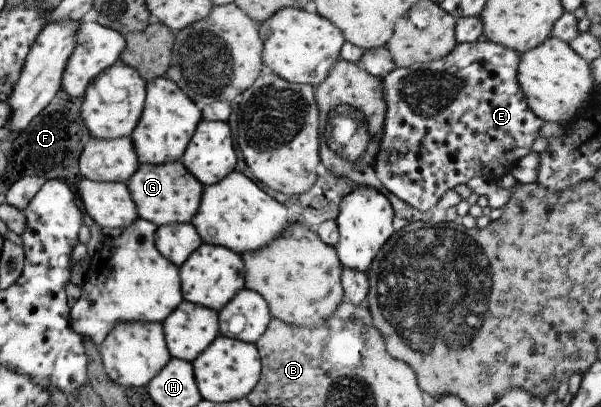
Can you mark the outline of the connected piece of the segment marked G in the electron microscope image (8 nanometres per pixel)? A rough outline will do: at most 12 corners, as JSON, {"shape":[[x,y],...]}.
{"shape":[[177,161],[125,183],[138,218],[190,223],[203,185]]}

